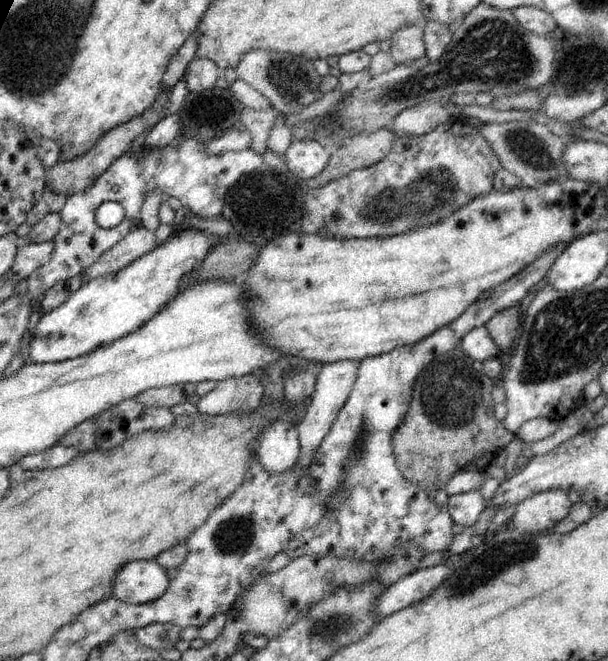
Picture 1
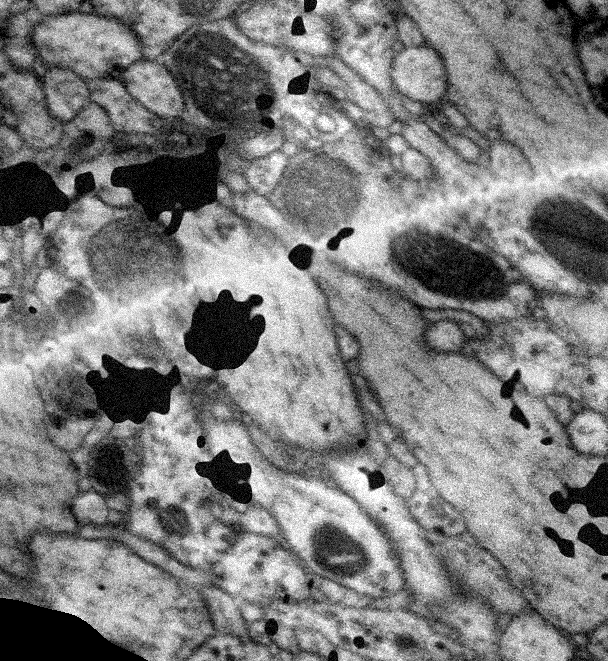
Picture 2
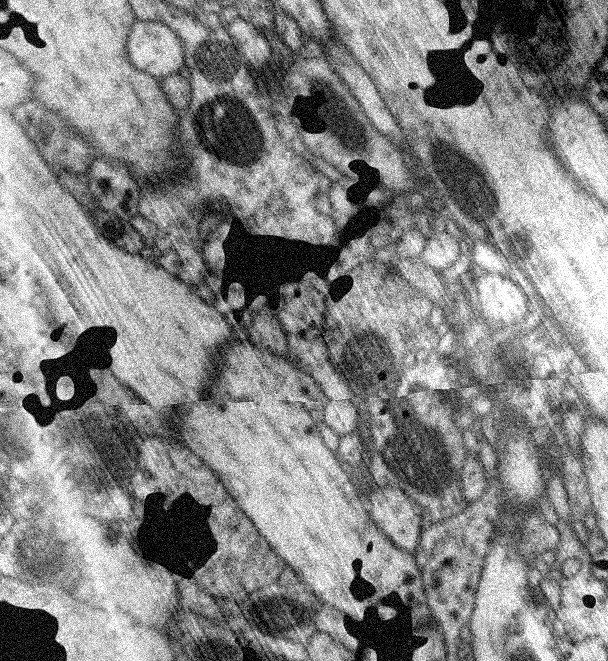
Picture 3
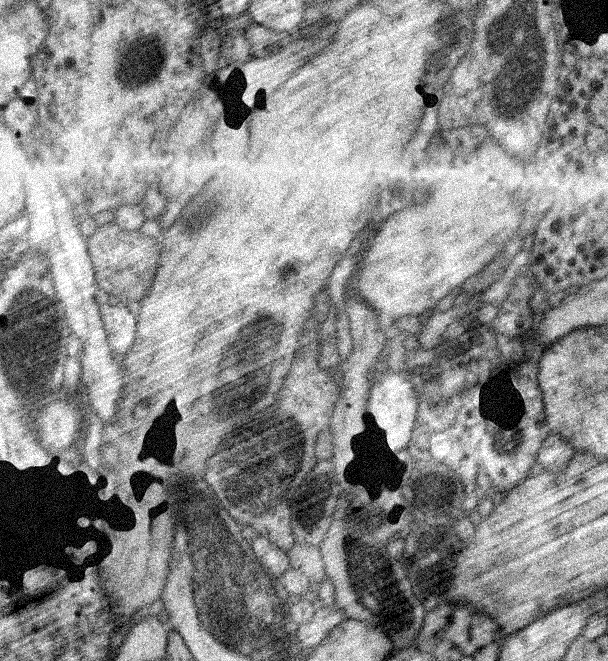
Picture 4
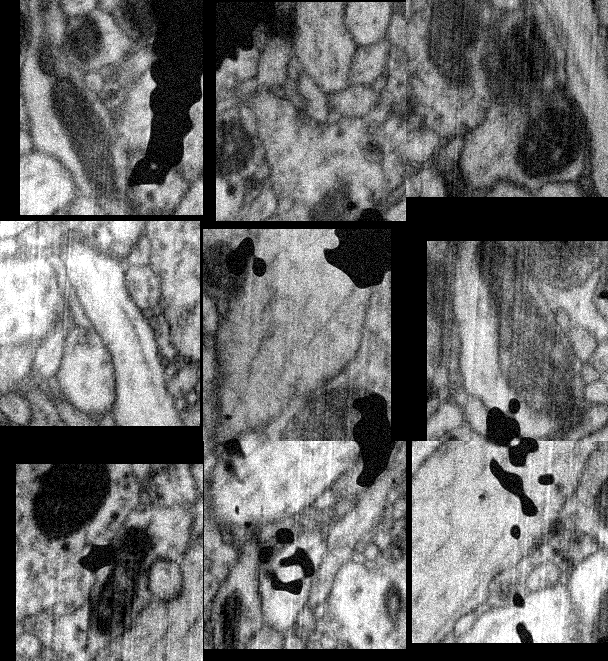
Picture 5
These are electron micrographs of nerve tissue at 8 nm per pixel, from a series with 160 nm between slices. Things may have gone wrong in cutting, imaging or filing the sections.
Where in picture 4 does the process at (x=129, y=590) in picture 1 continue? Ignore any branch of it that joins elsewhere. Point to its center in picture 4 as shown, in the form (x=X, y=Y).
(x=273, y=8)

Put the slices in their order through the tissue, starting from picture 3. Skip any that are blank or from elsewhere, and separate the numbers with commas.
3, 1, 2, 5, 4

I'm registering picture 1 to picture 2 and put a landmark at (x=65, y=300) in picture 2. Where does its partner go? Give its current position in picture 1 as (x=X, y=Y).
(x=402, y=123)

